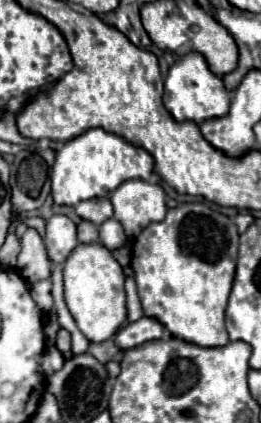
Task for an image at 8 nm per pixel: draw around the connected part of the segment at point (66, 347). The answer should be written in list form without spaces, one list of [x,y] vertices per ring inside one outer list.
[[[61,328],[61,330],[57,332],[57,342],[55,342],[55,344],[57,344],[57,348],[65,354],[65,358],[71,358],[71,356],[73,356],[73,354],[71,354],[71,336],[69,336],[67,330]]]

